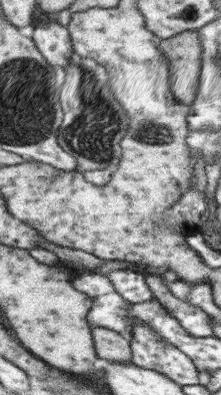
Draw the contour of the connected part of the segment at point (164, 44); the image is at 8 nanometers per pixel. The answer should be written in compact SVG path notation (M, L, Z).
M197 30L182 31L161 39L159 52L168 61L174 96L182 104L191 104L200 70L201 47Z

